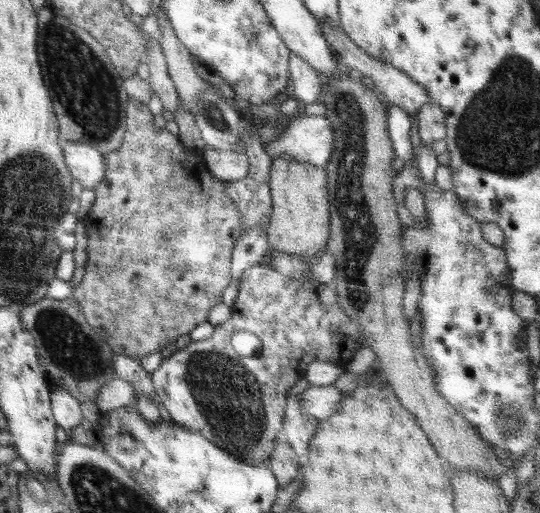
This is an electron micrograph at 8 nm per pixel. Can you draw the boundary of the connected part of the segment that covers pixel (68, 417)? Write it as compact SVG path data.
M55 386L50 391L50 404L57 425L69 431L73 426L81 424L83 413L81 413L80 402L63 386Z

